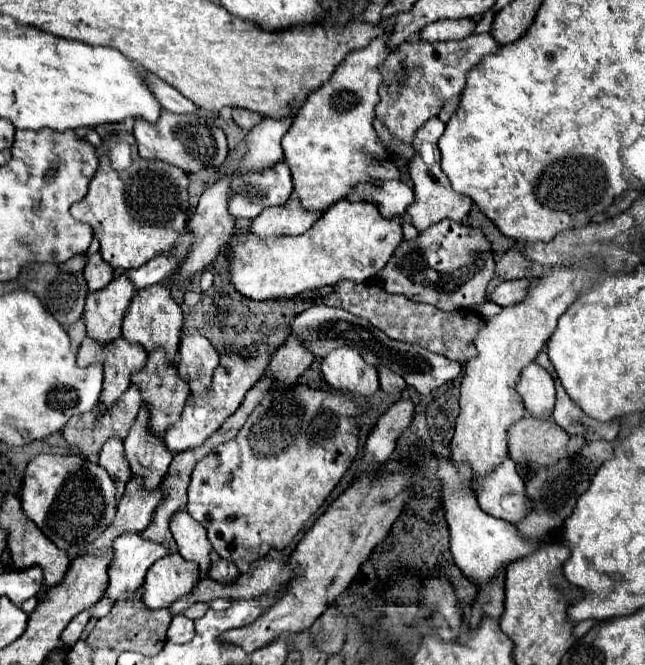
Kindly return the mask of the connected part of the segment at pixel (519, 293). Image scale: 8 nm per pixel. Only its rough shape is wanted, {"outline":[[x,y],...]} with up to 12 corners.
{"outline":[[539,278],[501,282],[489,296],[499,306],[515,306]]}

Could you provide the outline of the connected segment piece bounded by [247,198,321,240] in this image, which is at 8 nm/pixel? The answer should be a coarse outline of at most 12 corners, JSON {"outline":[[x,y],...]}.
{"outline":[[295,198],[265,208],[247,232],[261,240],[303,234],[319,212]]}

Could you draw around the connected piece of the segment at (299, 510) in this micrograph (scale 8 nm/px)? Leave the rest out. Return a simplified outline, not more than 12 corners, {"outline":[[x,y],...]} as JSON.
{"outline":[[277,388],[191,474],[239,572],[285,548],[357,452],[357,406]]}

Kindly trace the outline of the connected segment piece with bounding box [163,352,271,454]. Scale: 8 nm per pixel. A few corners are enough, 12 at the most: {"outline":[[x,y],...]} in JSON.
{"outline":[[271,354],[221,356],[205,398],[165,432],[171,454],[201,446],[265,374]]}

